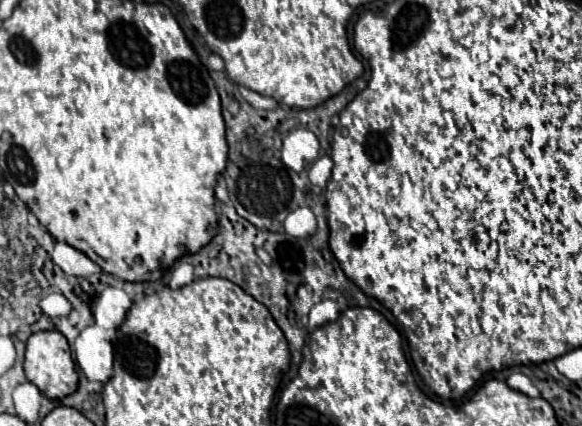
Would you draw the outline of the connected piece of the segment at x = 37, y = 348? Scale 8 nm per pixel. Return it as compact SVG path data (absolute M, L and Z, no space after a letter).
M39 331L39 333L33 333L29 337L27 351L25 351L25 375L49 399L63 399L77 389L79 375L75 373L71 349L69 349L69 343L67 343L63 333L59 333L59 331Z

